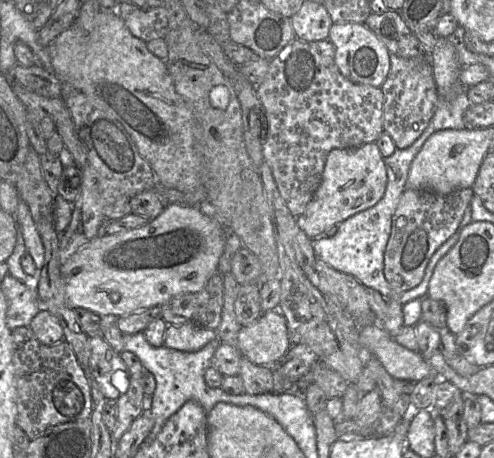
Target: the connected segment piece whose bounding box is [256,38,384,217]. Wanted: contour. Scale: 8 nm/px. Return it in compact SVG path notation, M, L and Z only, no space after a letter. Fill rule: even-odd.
M329 39L292 40L270 59L268 72L256 86L256 92L268 120L268 132L263 145L264 161L271 168L278 190L294 217L302 215L312 200L331 150L374 143L384 131L381 87L357 84L345 78L335 63L335 48Z

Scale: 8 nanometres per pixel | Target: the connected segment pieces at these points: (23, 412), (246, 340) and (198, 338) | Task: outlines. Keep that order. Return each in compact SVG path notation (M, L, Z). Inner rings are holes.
M29 327L12 331L16 358L16 424L32 441L50 427L91 418L91 387L71 346L62 341L53 346L41 344Z
M277 309L262 313L254 323L241 327L236 341L241 355L259 366L276 366L291 347L287 321Z
M196 323L168 325L163 345L174 350L194 352L215 338L217 338L215 330L199 326Z

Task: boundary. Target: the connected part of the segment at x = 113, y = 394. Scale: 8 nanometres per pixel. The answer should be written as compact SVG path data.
M102 335L89 337L89 346L90 366L94 380L106 401L117 401L126 393L131 373L120 354L112 349Z

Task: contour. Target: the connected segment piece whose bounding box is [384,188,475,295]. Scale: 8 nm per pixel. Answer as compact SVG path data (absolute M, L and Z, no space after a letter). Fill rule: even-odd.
M472 188L447 195L429 190L404 190L392 217L391 234L384 253L384 276L394 294L400 295L421 283L433 254L456 232L474 195Z

